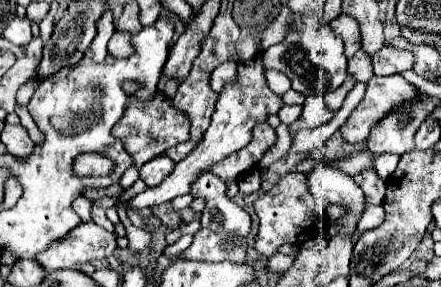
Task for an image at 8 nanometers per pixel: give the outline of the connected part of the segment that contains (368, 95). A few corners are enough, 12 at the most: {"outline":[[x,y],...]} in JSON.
{"outline":[[372,75],[364,99],[340,127],[364,141],[380,115],[420,91],[402,75]]}

